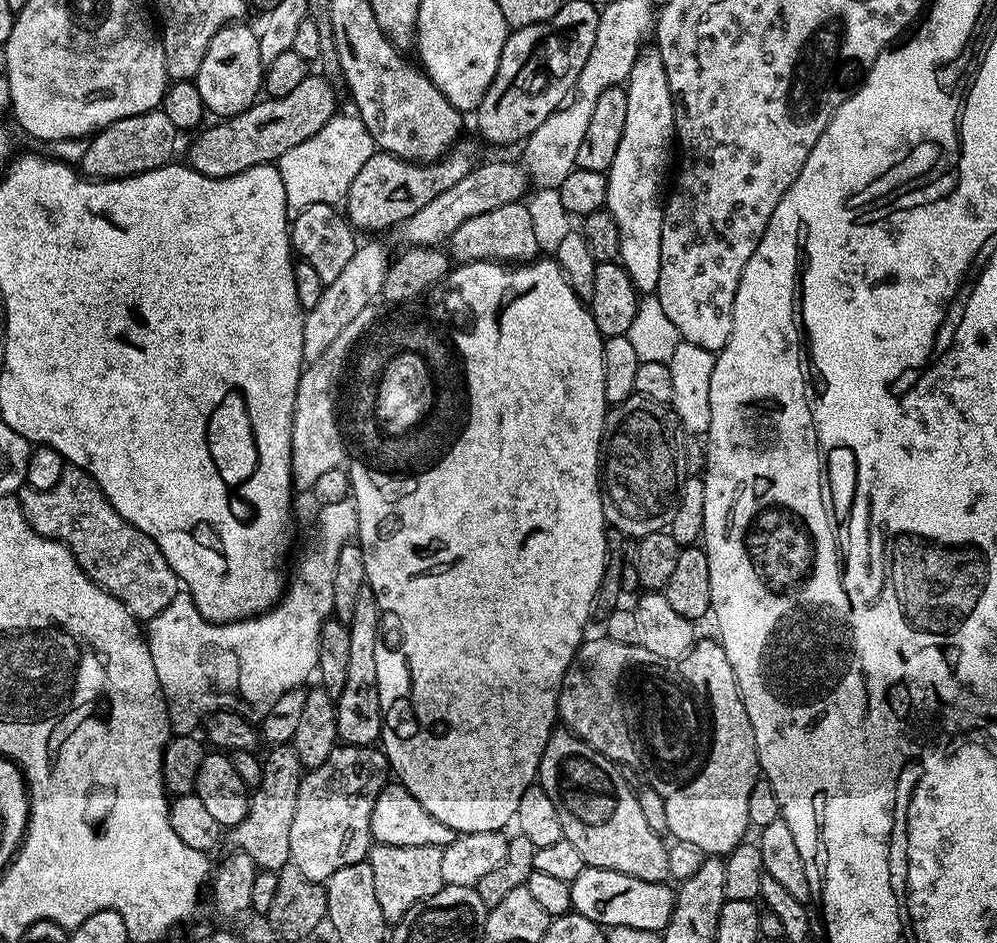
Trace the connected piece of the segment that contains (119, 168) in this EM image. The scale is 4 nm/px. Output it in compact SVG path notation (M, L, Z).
M162 111L134 114L100 129L88 140L86 154L82 154L79 171L89 178L114 180L122 176L137 176L160 168L173 159L178 129Z

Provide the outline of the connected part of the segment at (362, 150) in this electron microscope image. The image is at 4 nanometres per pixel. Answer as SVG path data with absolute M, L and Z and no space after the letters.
M337 114L313 137L300 142L277 163L286 189L289 217L295 218L306 206L341 203L348 195L350 183L376 151L373 136L355 114Z

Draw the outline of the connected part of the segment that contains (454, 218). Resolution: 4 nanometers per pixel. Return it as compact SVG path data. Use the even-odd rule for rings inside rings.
M492 160L489 164L477 163L475 168L462 178L450 190L438 194L434 202L426 202L418 214L414 214L402 225L407 243L412 246L440 246L447 241L454 230L466 222L466 218L474 218L474 214L484 214L486 210L496 210L498 206L514 204L525 199L524 191L530 185L530 177L519 163L511 164L508 160Z

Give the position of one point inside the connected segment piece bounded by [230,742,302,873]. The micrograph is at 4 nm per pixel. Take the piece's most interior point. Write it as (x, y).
(264, 834)

